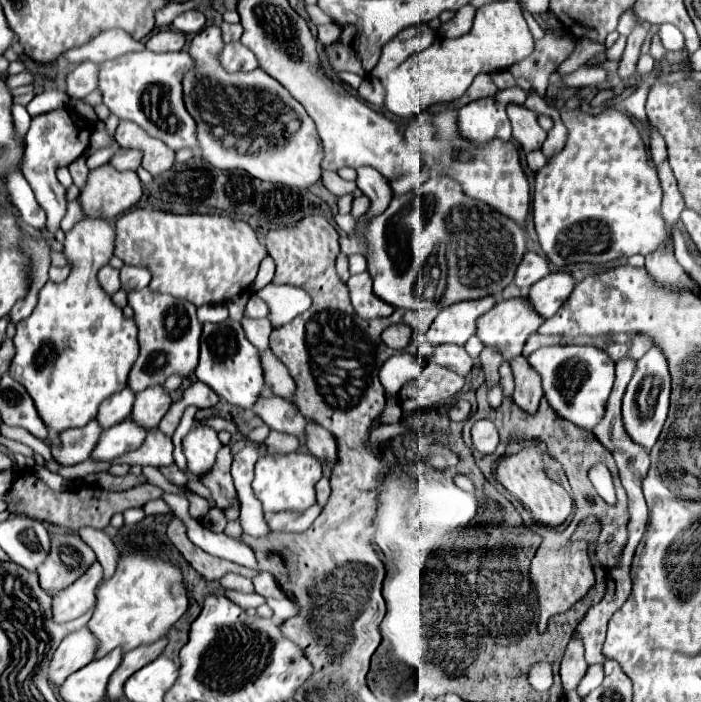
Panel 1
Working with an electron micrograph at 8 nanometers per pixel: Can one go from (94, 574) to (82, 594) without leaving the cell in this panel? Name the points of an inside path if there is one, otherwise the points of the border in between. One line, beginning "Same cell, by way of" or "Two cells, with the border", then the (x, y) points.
Same cell, by way of (90, 584)

